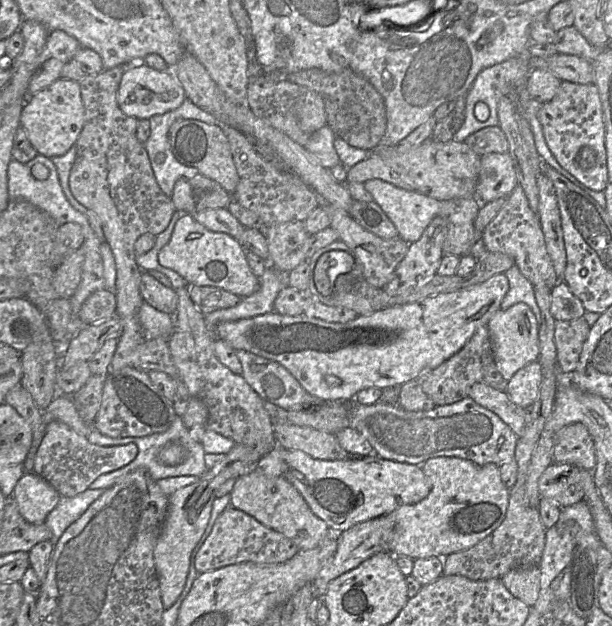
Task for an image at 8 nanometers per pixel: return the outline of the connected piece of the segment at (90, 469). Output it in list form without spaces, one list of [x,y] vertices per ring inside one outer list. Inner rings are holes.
[[[52,420],[46,426],[45,435],[37,450],[33,472],[53,486],[61,496],[73,497],[88,489],[100,475],[129,464],[135,459],[137,452],[138,448],[134,443],[119,446],[92,444],[87,437],[67,424]]]

